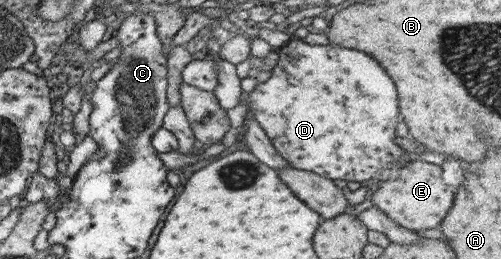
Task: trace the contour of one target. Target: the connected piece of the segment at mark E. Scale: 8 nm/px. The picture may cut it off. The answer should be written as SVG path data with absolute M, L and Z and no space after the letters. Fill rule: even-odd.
M413 157L408 163L410 165L396 171L398 172L396 179L390 177L388 181L378 182L380 188L377 191L372 191L371 203L374 208L378 208L393 222L407 230L414 232L438 228L454 201L455 191L443 183L442 170L438 165Z

